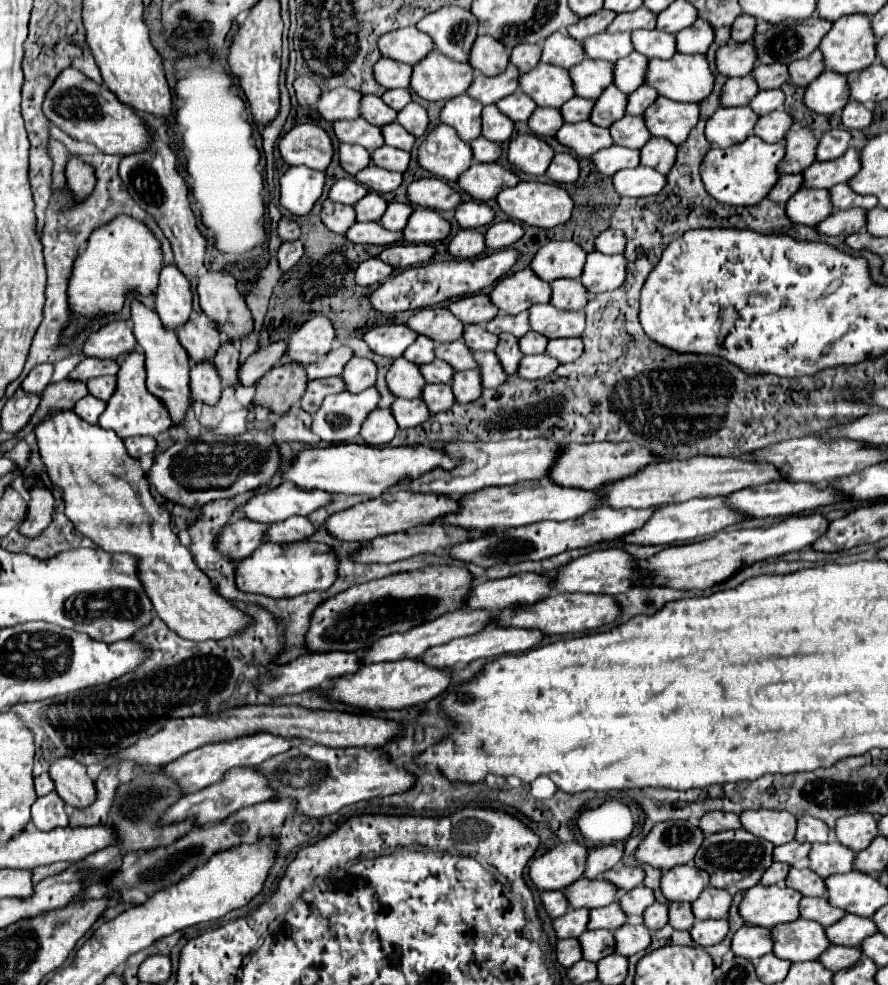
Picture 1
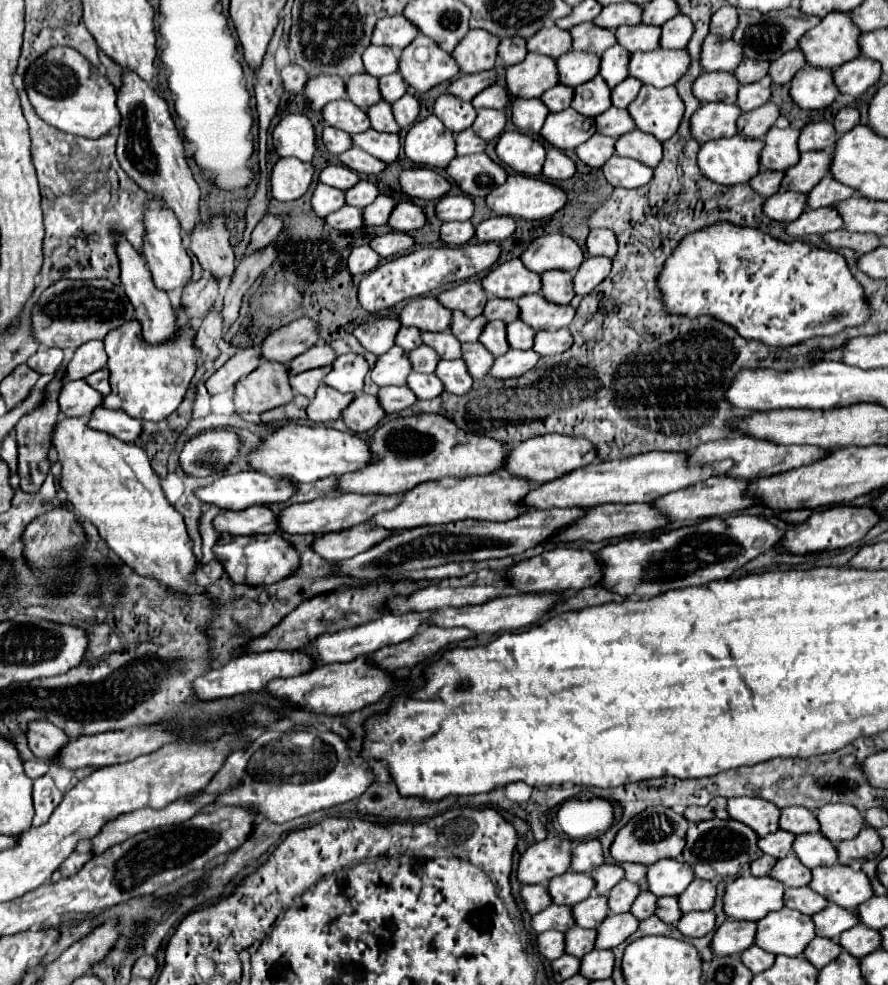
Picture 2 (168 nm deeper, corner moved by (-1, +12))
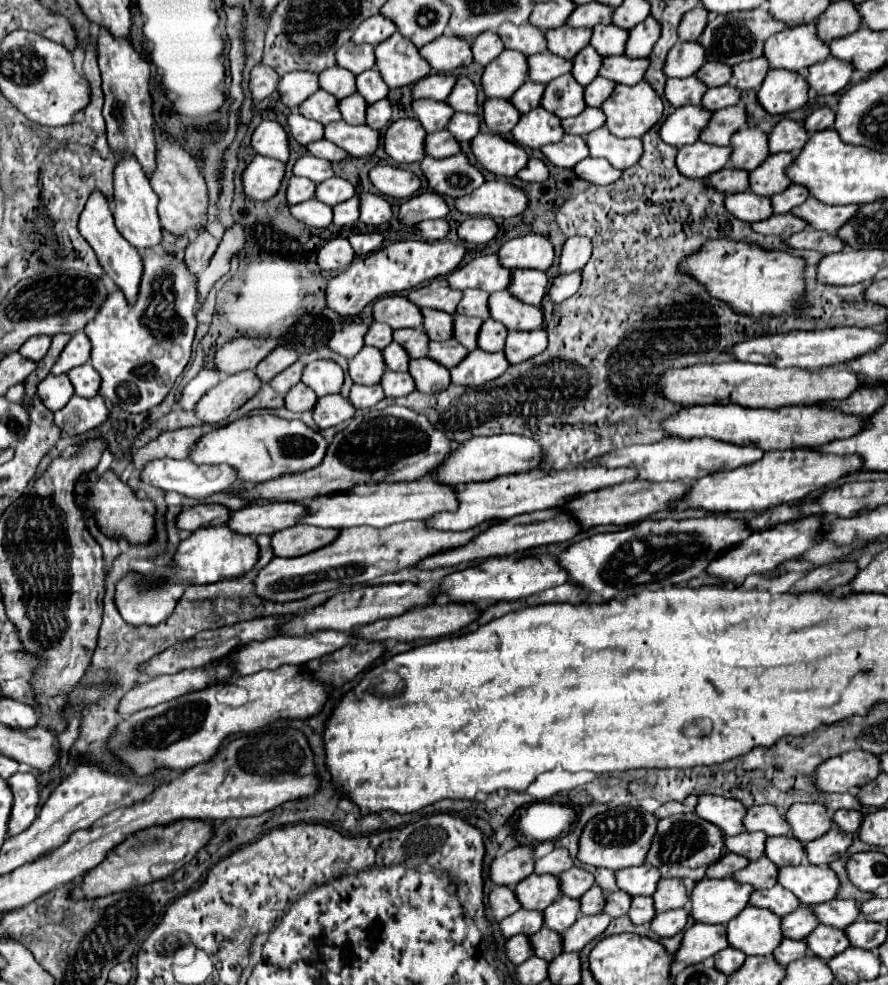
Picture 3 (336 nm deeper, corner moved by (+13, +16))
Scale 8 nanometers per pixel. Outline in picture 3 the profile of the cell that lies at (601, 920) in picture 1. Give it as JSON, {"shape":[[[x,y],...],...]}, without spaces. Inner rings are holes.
{"shape":[[[560,896],[544,910],[544,926],[560,934],[566,932],[566,928],[570,928],[570,924],[574,924],[576,918],[578,918],[578,900],[574,898]]]}

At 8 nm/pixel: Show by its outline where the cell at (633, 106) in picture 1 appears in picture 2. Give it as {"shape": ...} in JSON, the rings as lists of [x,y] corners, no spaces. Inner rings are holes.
{"shape":[[[626,78],[622,80],[618,86],[612,88],[612,106],[616,108],[626,108],[634,98],[636,98],[636,92],[640,90],[640,82],[638,80],[632,80],[632,78]]]}

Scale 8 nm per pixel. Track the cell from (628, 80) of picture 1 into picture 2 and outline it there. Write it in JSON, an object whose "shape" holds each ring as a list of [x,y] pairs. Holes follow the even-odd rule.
{"shape":[[[618,44],[608,48],[600,56],[600,76],[610,88],[620,84],[628,76],[628,56],[630,52],[624,52],[624,48],[620,48]]]}

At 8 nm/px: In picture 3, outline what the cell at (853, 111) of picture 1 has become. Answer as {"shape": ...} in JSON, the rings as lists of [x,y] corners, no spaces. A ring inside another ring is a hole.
{"shape":[[[818,108],[804,120],[804,126],[806,126],[808,134],[828,130],[834,126],[834,112],[830,108]]]}

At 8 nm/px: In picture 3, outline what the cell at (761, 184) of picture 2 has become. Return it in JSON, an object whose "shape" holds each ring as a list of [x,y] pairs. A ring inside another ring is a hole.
{"shape":[[[726,166],[720,172],[708,176],[708,186],[716,188],[716,190],[722,190],[726,194],[746,192],[748,190],[748,172],[732,168],[732,166]]]}

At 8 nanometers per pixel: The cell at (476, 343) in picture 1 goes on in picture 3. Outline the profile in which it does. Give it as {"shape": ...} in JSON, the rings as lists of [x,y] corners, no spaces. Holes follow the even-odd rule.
{"shape":[[[424,308],[424,330],[430,340],[450,340],[454,336],[454,318],[452,314],[438,312],[434,308]]]}

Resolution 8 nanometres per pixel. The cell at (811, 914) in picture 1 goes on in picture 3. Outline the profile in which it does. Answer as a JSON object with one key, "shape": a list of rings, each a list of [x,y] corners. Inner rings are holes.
{"shape":[[[776,884],[770,890],[752,892],[750,904],[752,906],[760,906],[760,908],[770,908],[778,916],[786,916],[786,914],[794,912],[800,906],[800,900],[792,892],[786,892],[780,884]]]}

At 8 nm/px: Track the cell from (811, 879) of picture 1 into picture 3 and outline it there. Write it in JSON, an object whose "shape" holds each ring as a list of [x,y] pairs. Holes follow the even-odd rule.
{"shape":[[[762,856],[760,860],[750,862],[744,870],[734,872],[734,878],[738,882],[752,884],[756,890],[772,888],[778,884],[778,866],[772,860],[766,860],[766,856]]]}

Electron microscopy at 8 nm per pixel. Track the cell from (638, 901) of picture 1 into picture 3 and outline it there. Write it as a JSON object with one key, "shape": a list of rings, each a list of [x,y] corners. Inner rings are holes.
{"shape":[[[594,884],[594,886],[580,898],[580,912],[586,914],[586,916],[600,914],[600,912],[602,912],[602,904],[606,904],[606,896],[604,896],[602,888],[598,888],[598,884]]]}

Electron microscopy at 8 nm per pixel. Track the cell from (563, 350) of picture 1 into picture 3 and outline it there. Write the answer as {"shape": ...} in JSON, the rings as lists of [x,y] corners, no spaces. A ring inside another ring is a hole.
{"shape":[[[536,330],[536,332],[510,332],[506,338],[506,358],[510,364],[524,362],[540,352],[544,352],[548,346],[548,336],[546,330]]]}

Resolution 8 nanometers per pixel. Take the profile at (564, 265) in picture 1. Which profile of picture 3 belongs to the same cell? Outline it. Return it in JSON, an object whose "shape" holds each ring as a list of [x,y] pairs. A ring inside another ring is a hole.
{"shape":[[[526,234],[522,238],[508,240],[498,250],[500,264],[506,268],[536,268],[548,270],[554,260],[554,244],[542,234]]]}

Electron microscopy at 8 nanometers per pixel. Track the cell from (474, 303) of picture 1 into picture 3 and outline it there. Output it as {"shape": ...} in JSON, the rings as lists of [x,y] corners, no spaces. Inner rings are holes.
{"shape":[[[436,278],[428,286],[412,290],[406,296],[420,308],[436,308],[448,314],[454,314],[458,302],[462,300],[462,292],[452,290],[446,278]]]}

